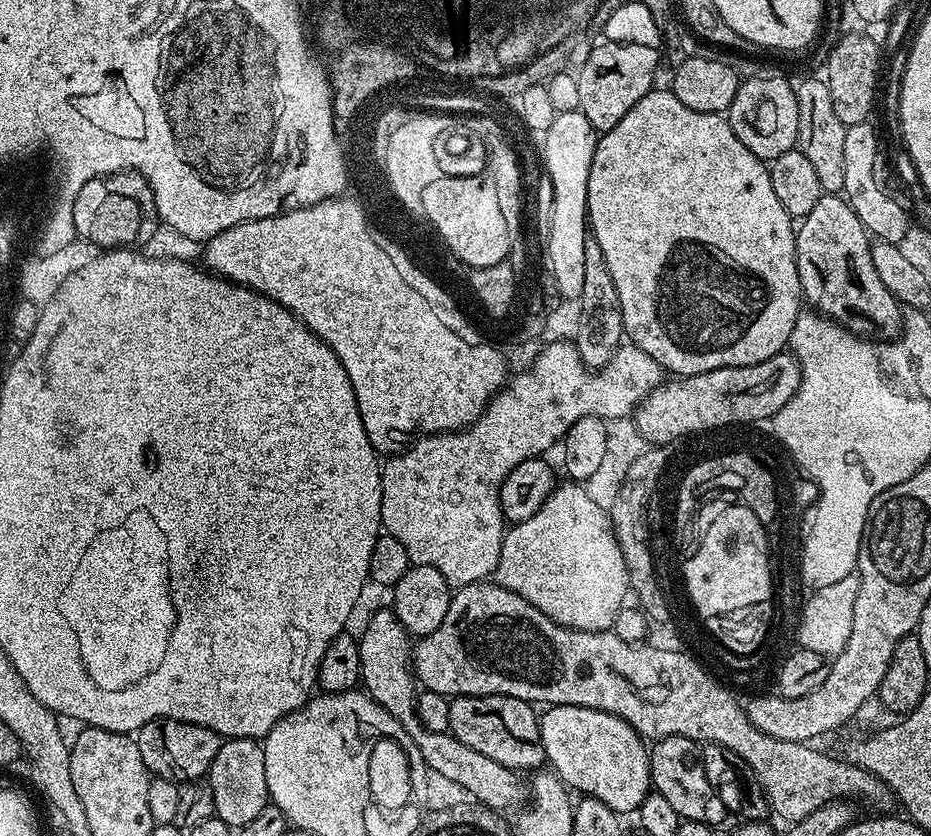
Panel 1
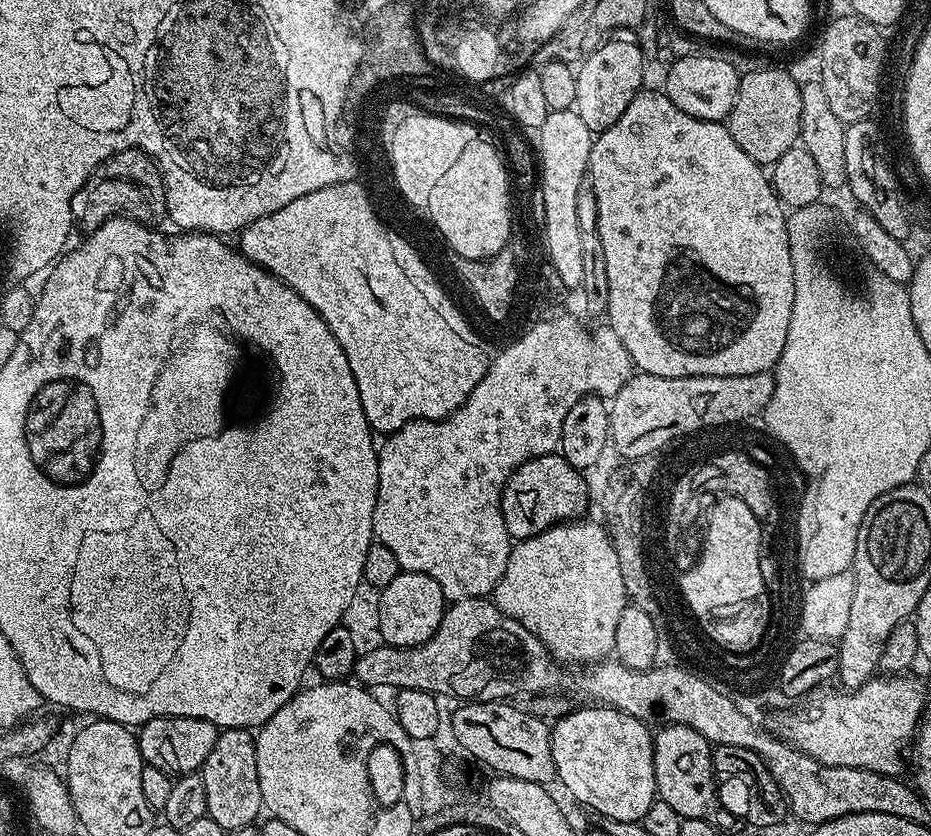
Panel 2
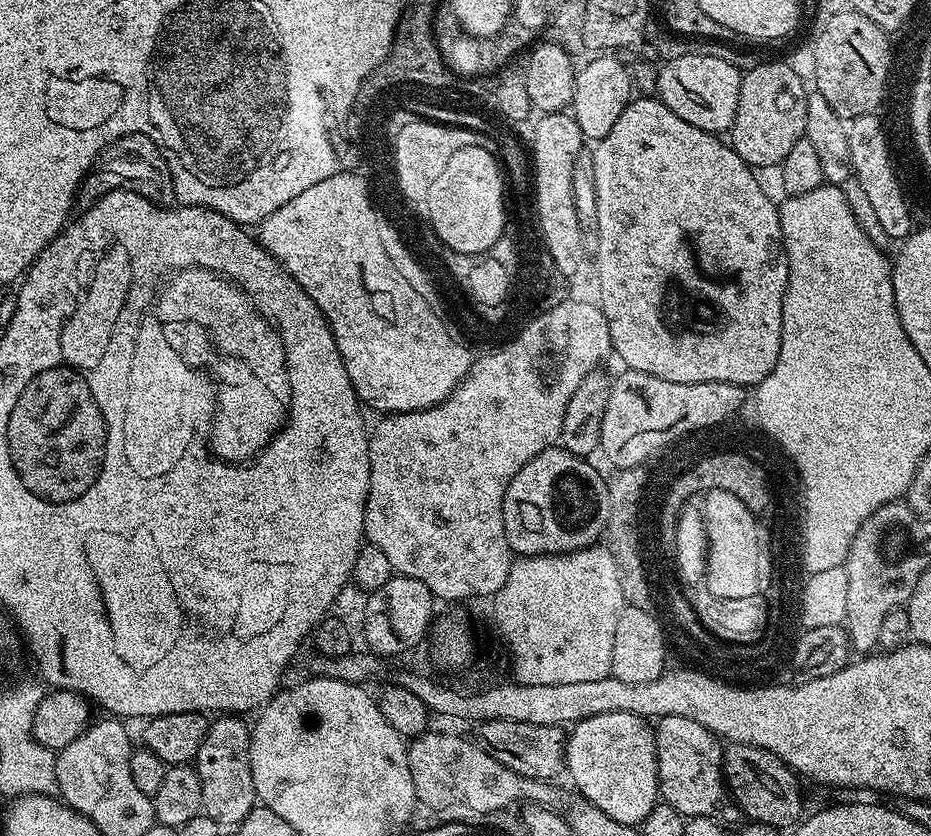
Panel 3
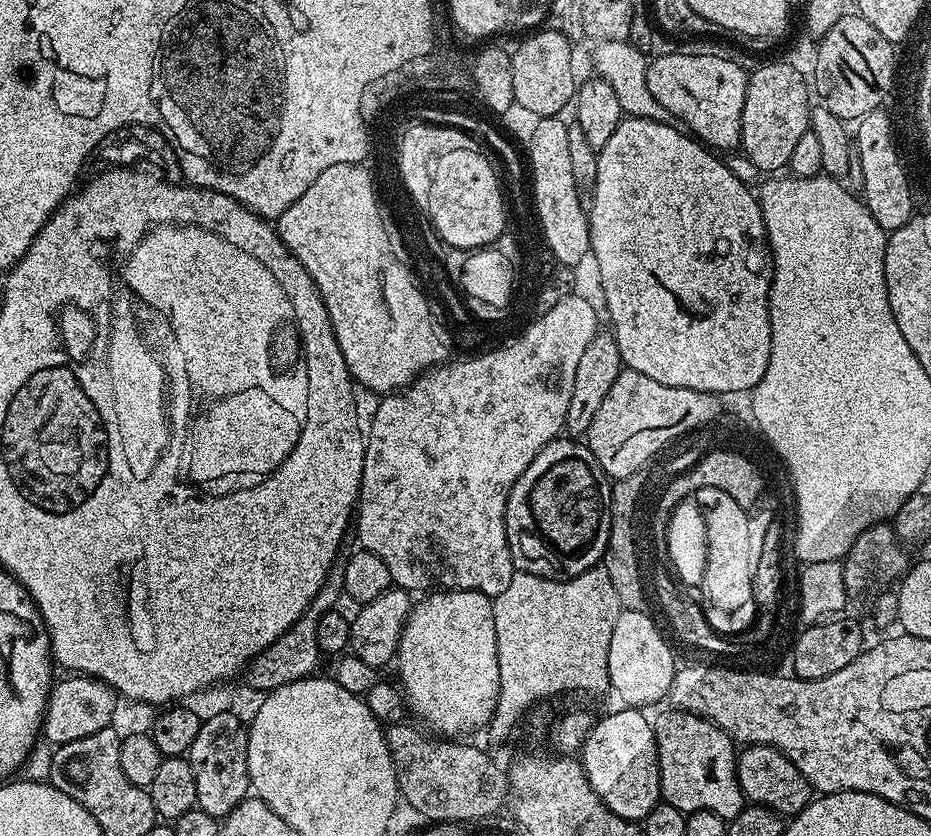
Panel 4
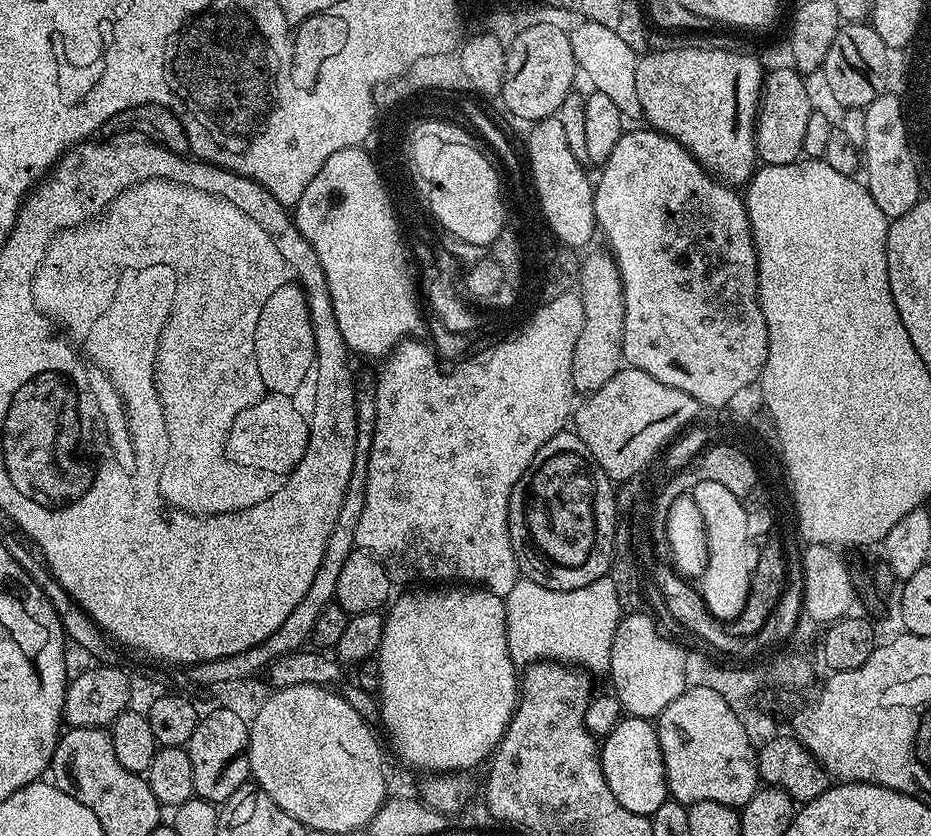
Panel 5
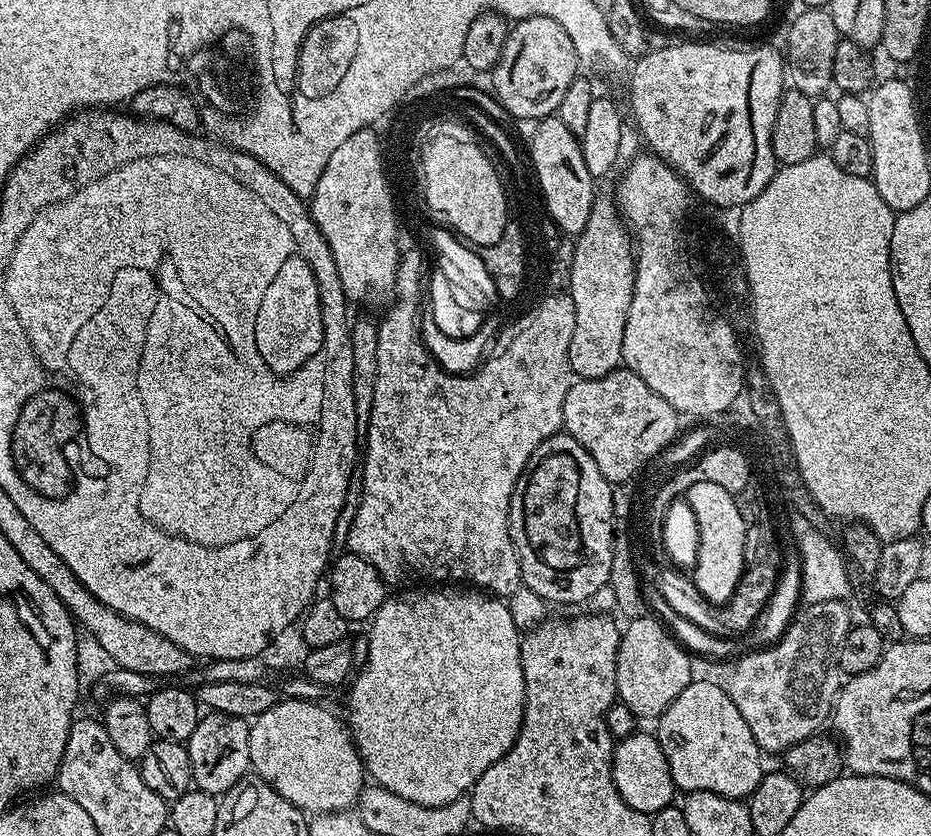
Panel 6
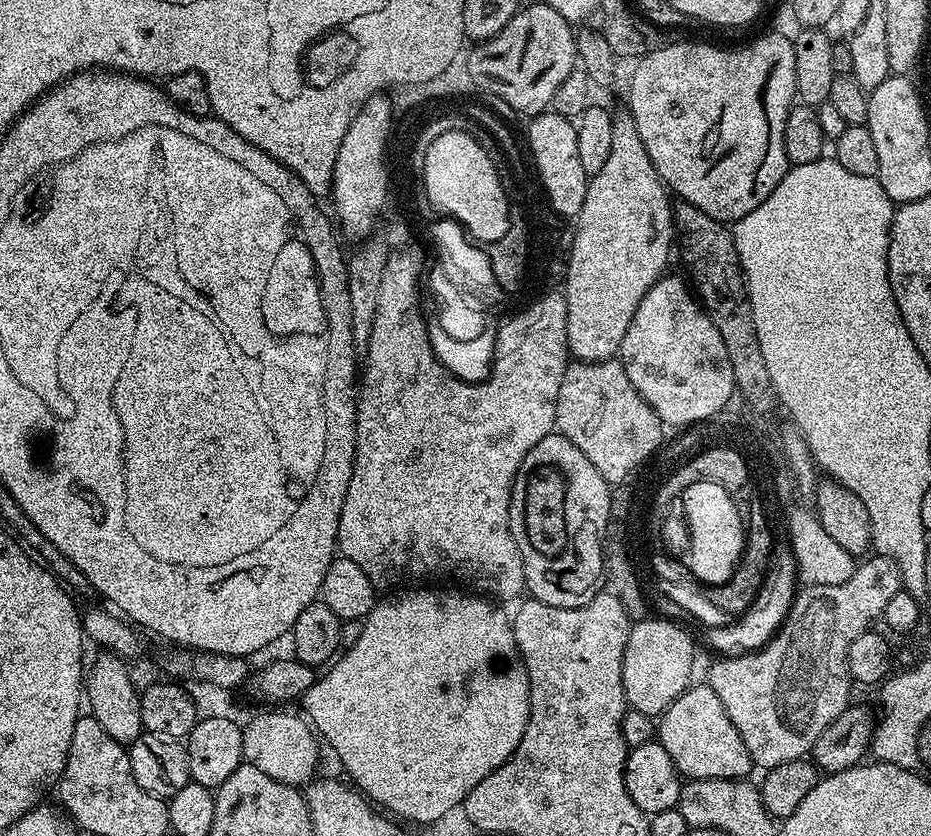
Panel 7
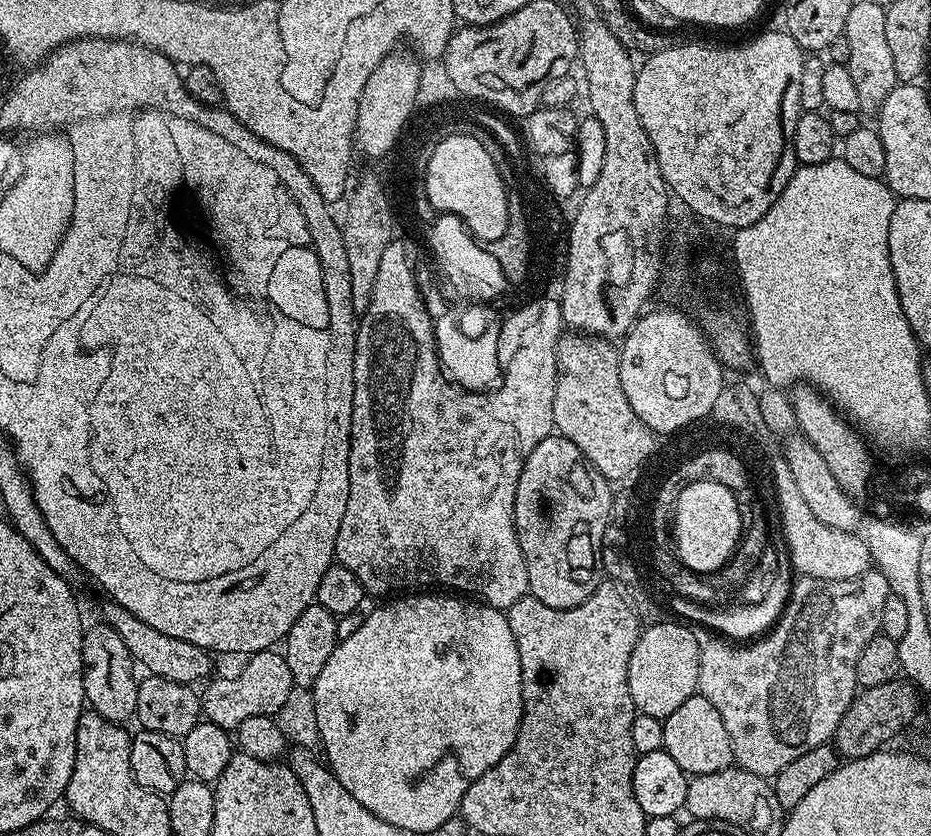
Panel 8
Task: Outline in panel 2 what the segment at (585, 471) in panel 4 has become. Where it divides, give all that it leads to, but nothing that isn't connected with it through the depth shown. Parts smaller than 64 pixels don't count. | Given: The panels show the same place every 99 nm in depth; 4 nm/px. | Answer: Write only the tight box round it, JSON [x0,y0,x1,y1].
[502,456,590,542]

